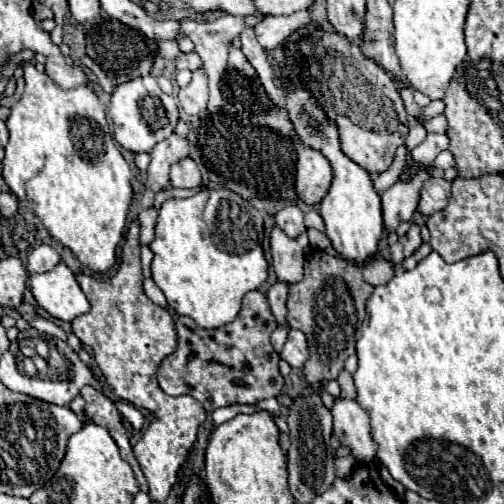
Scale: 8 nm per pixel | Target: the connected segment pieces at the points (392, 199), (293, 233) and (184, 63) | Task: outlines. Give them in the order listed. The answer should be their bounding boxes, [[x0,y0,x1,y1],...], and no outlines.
[[382,168,430,234],[276,206,306,238],[176,52,202,70]]

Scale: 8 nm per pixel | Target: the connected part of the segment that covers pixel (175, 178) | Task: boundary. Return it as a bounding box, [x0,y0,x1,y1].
[170,158,202,188]

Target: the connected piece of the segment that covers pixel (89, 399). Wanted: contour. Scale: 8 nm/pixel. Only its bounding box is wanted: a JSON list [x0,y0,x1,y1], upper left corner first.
[82,386,148,492]

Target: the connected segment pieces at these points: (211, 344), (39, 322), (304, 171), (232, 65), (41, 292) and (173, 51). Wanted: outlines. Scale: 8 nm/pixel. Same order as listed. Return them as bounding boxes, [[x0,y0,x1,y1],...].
[[156,290,284,412],[30,316,66,340],[294,146,332,206],[228,42,258,86],[30,262,90,322],[156,42,180,60]]

